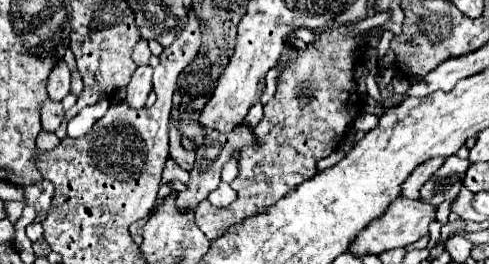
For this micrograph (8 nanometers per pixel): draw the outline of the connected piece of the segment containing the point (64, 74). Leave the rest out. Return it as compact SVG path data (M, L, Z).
M60 57L48 77L48 95L50 99L62 101L68 93L70 93L70 69L64 57Z

